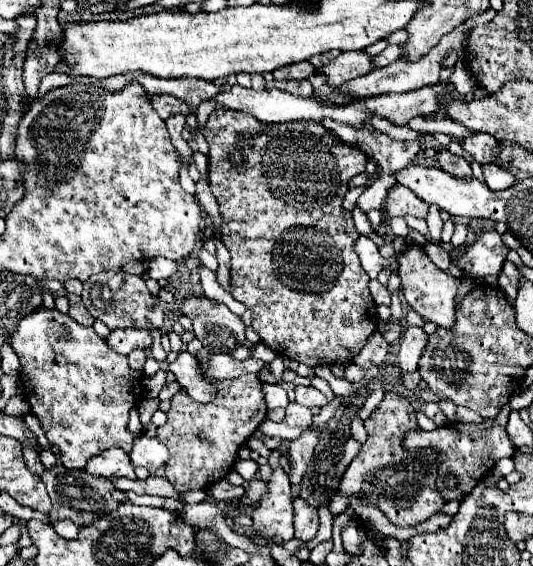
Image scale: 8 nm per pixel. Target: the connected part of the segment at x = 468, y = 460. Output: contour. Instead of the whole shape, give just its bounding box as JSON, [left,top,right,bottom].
[402,405,514,501]

